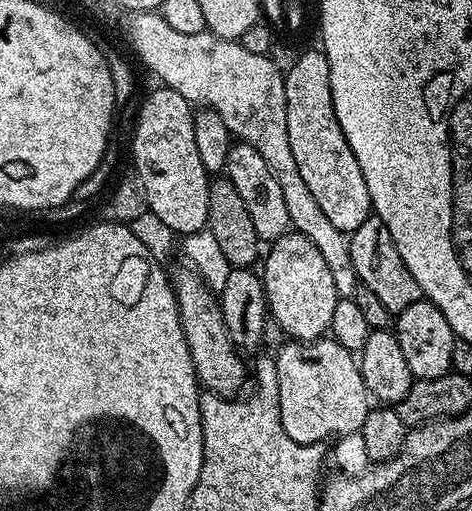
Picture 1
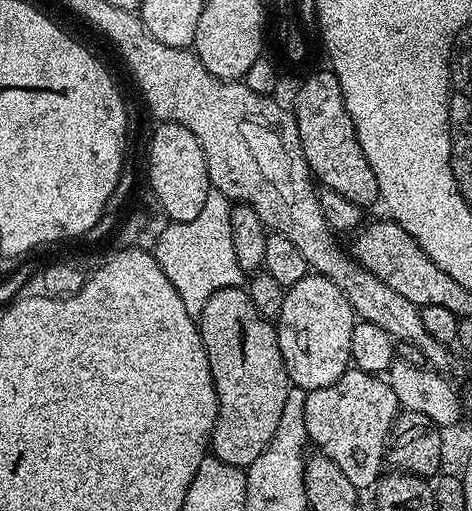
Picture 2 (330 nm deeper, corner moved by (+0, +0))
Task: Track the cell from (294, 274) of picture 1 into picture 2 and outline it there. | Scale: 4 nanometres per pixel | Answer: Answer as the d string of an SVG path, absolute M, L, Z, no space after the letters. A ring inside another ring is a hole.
M315 274L304 276L302 282L294 282L294 286L285 291L282 310L274 320L289 381L310 393L322 386L330 386L330 382L347 372L352 364L350 338L357 323L356 311L334 282Z

